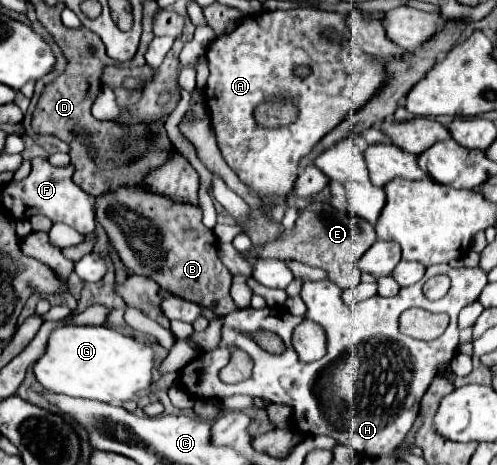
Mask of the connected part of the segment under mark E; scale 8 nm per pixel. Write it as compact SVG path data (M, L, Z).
M312 202L306 210L300 212L296 226L292 230L286 230L280 240L266 244L264 248L254 248L254 252L262 258L292 258L302 264L322 268L328 278L338 284L342 290L354 288L360 284L360 270L358 260L362 254L374 244L376 232L374 226L358 216L350 216L348 212L334 210L330 204L324 202Z

